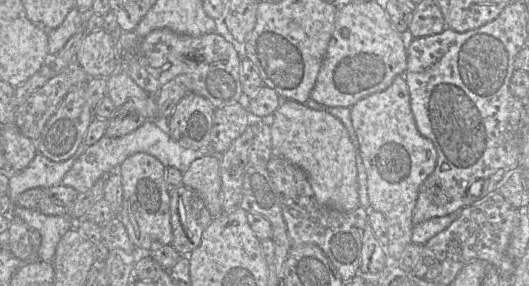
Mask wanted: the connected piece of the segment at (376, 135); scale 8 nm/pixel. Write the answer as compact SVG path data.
M404 75L395 77L387 89L356 102L350 108L350 117L366 170L370 210L384 215L388 231L387 255L399 260L406 246L412 243L413 211L421 185L436 167L436 148L417 129Z

